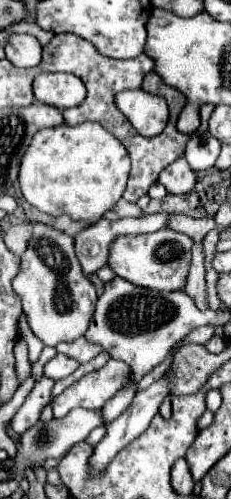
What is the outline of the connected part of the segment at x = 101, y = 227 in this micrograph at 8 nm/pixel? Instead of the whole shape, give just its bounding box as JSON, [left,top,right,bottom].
[76,214,170,276]

